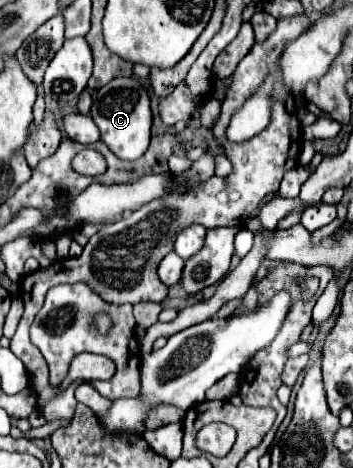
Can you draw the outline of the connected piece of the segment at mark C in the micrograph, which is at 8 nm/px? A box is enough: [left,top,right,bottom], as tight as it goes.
[90,77,152,161]

